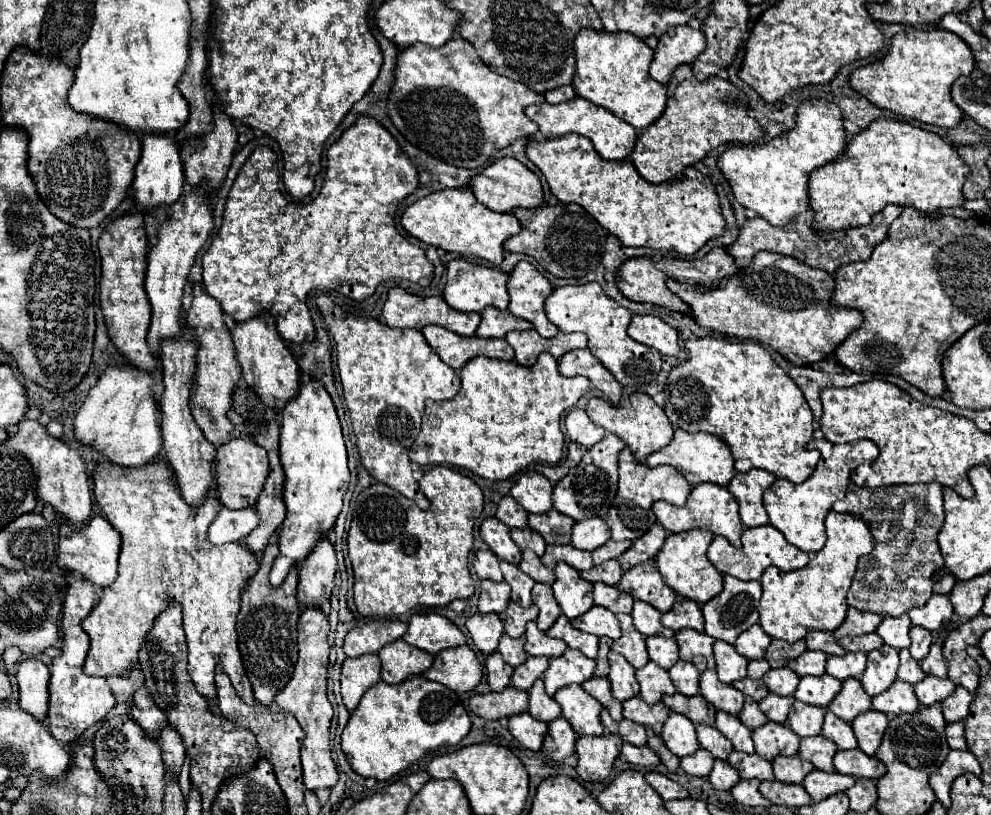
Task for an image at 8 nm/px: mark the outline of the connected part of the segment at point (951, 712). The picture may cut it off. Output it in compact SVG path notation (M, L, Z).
M957 687L943 703L941 703L941 709L943 709L943 717L947 723L955 723L955 721L963 721L969 713L969 705L973 701L973 693L969 693L967 689L963 687Z

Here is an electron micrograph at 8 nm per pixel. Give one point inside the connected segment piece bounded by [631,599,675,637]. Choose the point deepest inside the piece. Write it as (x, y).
(646, 618)

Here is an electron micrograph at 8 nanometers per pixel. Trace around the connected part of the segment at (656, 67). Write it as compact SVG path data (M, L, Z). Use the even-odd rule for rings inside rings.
M677 25L675 29L667 29L667 33L659 37L659 43L655 47L649 75L665 85L671 79L675 67L683 63L693 63L703 49L705 49L705 39L701 31L695 31L687 25L685 27Z

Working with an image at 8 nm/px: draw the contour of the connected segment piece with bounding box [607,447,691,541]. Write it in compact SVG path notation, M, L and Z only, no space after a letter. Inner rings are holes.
M625 447L619 453L619 489L617 489L617 497L615 497L615 501L609 509L609 517L607 517L607 525L611 529L611 539L613 541L639 539L655 523L655 515L651 511L651 505L655 501L663 499L663 501L669 501L673 505L685 505L689 491L691 491L691 485L683 479L683 475L677 469L667 467L667 465L649 469L647 465L637 463L633 453Z

